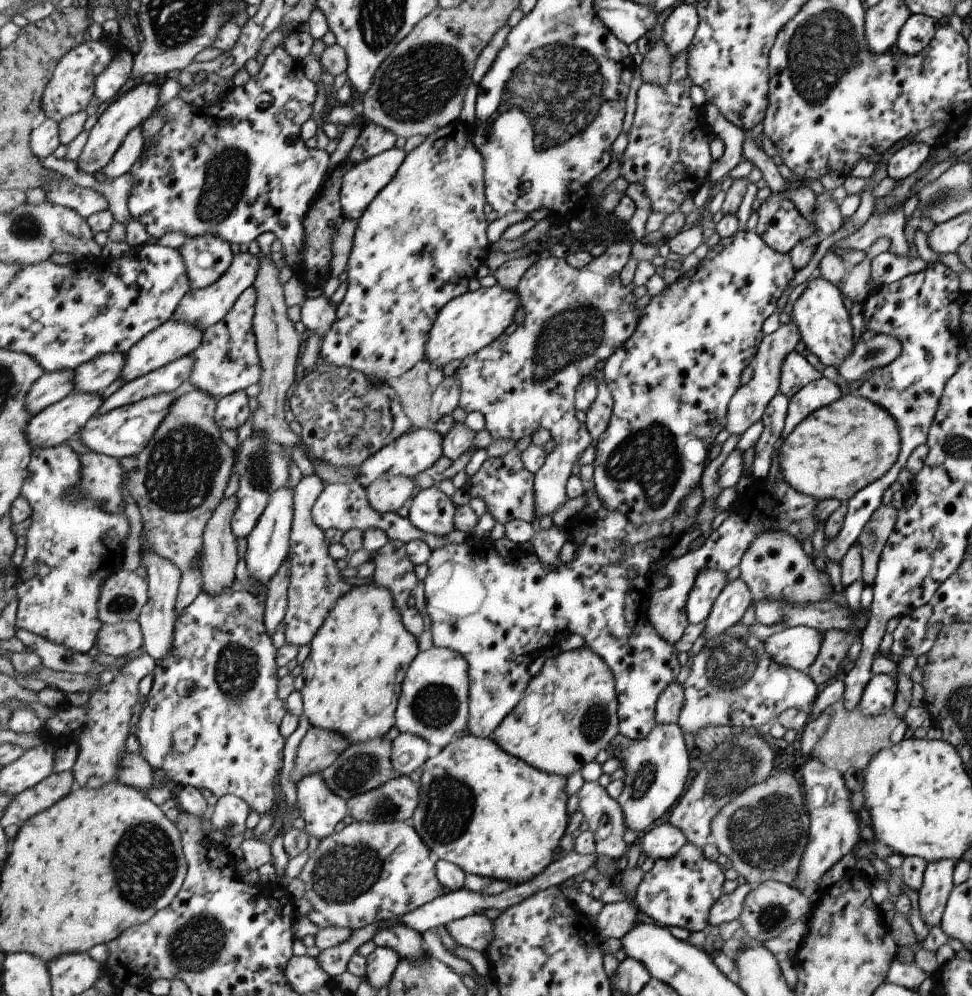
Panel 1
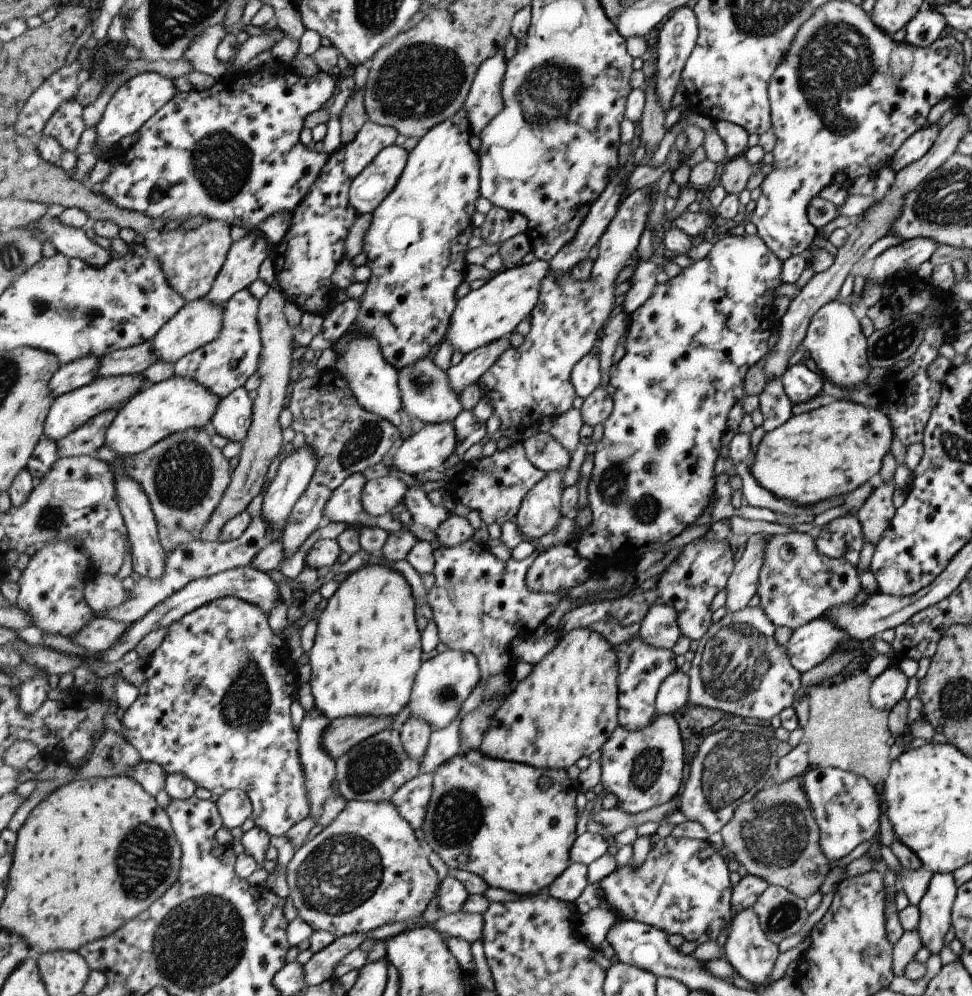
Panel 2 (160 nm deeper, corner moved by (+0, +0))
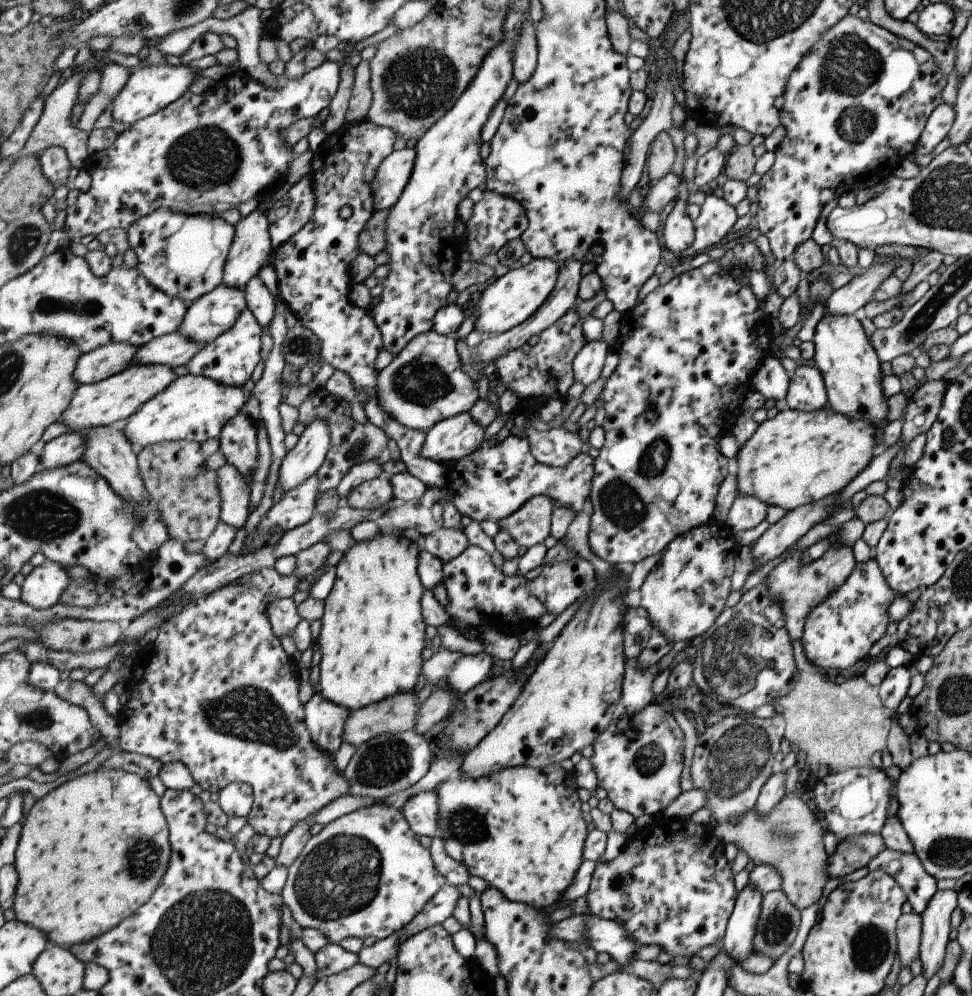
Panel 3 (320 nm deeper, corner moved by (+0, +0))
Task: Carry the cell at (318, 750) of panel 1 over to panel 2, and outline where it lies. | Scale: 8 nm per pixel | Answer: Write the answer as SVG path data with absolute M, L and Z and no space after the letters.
M337 718L323 734L323 748L333 760L342 758L365 740L392 729L395 718Z

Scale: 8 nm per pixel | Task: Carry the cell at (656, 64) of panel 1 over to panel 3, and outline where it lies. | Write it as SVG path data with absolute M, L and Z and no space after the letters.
M666 132L658 133L647 152L647 177L649 182L657 182L661 176L669 173L675 158L675 148Z

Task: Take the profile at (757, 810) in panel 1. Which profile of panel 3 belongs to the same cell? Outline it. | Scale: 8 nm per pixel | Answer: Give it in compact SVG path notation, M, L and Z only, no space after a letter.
M801 787L785 794L765 816L754 810L743 814L736 824L719 823L713 829L714 836L723 844L731 843L743 851L756 864L773 866L779 872L779 890L787 900L801 911L819 900L827 876L827 855L822 835L823 824L800 798Z

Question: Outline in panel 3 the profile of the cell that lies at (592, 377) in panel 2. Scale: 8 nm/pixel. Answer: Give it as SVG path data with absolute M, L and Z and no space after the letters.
M604 339L589 341L574 361L574 378L584 387L601 379L607 352L611 348Z

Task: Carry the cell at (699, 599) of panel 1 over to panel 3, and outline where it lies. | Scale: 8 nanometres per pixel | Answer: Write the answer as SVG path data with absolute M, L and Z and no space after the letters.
M711 517L706 525L692 529L682 537L677 537L661 553L659 562L649 570L642 587L639 589L640 606L647 610L652 627L663 631L671 642L690 642L696 636L702 636L713 625L715 618L724 610L727 596L730 594L730 578L733 574L735 557L740 549L734 534L729 532L725 523L713 521Z

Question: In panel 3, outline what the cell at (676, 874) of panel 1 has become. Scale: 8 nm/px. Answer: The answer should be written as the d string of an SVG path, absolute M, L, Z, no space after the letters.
M663 816L653 817L651 823L644 828L643 831L636 831L631 834L626 843L626 847L611 862L597 863L597 870L593 876L593 881L586 896L588 904L588 913L613 918L617 922L627 926L627 934L631 934L631 938L635 938L639 944L644 946L656 945L661 946L663 953L669 956L689 956L694 957L699 950L705 949L707 946L720 945L726 928L726 921L731 915L734 901L736 898L733 878L730 870L730 863L725 859L724 845L720 839L714 836L714 832L710 825L703 826L693 824L688 819L664 818Z

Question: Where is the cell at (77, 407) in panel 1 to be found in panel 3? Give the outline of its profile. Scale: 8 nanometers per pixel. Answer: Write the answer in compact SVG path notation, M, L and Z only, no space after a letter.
M134 364L102 382L79 386L71 404L63 412L60 419L71 430L82 431L107 426L117 420L128 420L145 402L151 401L157 394L167 390L177 378L177 372L171 366L147 366L147 364Z

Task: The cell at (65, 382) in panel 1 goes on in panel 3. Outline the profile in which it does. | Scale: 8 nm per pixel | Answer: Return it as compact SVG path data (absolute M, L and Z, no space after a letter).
M107 344L79 358L75 380L82 385L102 382L130 368L138 358L139 346L131 344Z

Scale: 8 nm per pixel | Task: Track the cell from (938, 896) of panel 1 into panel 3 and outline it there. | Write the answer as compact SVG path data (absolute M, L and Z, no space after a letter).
M935 890L925 910L921 912L921 937L918 957L923 978L929 980L943 963L945 947L949 941L950 916L956 908L955 890Z

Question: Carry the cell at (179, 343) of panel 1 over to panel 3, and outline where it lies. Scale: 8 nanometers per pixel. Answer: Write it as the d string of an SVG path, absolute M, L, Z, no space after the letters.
M222 284L190 305L177 334L210 344L235 326L245 308L248 308L245 290Z

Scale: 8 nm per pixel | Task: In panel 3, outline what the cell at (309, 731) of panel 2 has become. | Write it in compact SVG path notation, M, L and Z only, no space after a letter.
M317 692L306 705L306 724L311 740L323 752L334 756L341 748L345 722L349 714L350 710L345 706L335 704Z

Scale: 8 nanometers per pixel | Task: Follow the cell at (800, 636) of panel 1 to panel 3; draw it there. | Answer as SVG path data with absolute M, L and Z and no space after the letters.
M871 550L869 560L857 563L839 590L835 590L807 614L800 639L805 660L824 672L829 668L849 668L865 658L871 646L886 633L885 628L889 623L887 606L893 602L895 594L898 593L887 586L879 572Z

